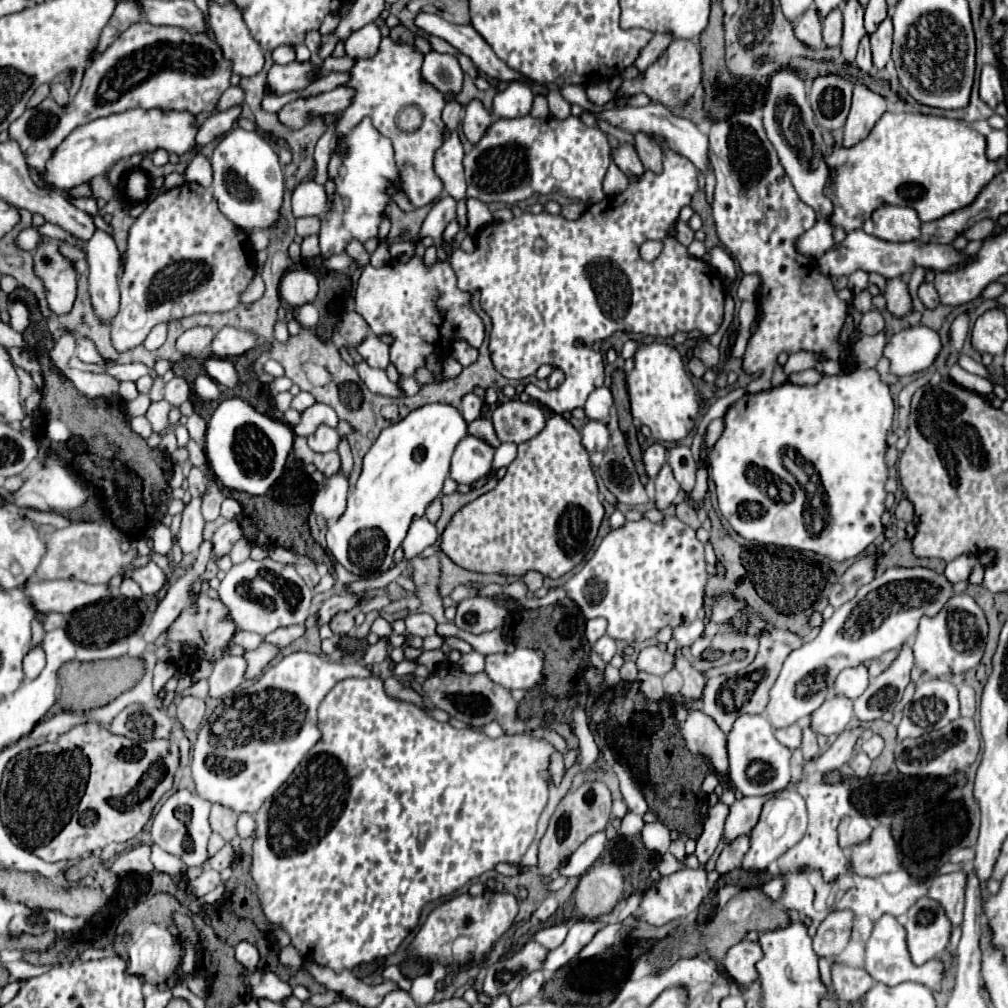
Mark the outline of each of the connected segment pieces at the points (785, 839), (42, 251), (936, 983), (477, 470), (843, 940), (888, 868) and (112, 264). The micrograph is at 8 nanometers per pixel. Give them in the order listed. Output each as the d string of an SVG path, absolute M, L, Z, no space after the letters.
M794 788L780 792L776 798L768 800L764 804L762 816L760 816L758 824L754 826L754 830L750 832L752 844L750 844L748 854L744 856L742 868L746 868L746 870L766 870L766 866L772 860L778 860L788 848L792 848L796 842L800 842L804 834L806 834L806 804L804 804L804 798Z
M42 240L34 250L34 268L46 286L46 300L54 314L70 312L76 300L76 272L72 262L60 256L56 240Z
M884 914L876 924L874 930L866 942L866 958L864 958L864 968L866 972L876 980L882 982L886 986L896 986L900 982L912 980L912 982L920 982L932 990L938 990L944 978L944 962L940 958L932 958L930 962L922 964L922 966L914 966L914 962L910 962L910 954L906 950L906 930L904 926L890 914Z
M466 436L454 450L450 464L450 478L458 484L472 484L490 472L494 460L494 448L486 442Z
M850 910L828 914L818 926L816 936L812 938L812 946L818 958L830 958L830 960L836 958L850 940L852 924L854 924L854 914Z
M878 826L872 832L870 840L854 846L850 854L852 854L852 870L860 876L880 876L902 868L898 846L892 838L890 828L886 826Z
M94 230L92 238L86 242L86 262L94 312L102 322L110 322L120 304L120 254L116 250L114 238L108 232Z

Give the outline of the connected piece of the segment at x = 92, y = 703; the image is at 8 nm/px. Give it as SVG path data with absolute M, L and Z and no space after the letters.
M122 656L114 660L96 660L96 662L78 662L78 660L66 662L58 670L58 678L62 684L58 704L62 710L78 710L78 712L106 706L118 694L134 688L142 680L142 674L144 674L144 660L132 656Z

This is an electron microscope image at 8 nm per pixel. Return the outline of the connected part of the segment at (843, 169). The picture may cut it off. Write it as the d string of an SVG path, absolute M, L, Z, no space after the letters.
M886 112L870 136L856 144L854 148L836 146L834 152L828 152L826 164L834 172L834 182L824 190L824 194L834 202L834 214L830 218L832 226L840 226L846 232L862 228L862 222L870 218L878 206L910 206L918 212L922 222L938 220L954 210L970 206L974 198L984 190L984 186L1002 172L1000 160L988 160L986 156L986 138L972 130L960 120L950 120L942 116L922 116L912 112Z

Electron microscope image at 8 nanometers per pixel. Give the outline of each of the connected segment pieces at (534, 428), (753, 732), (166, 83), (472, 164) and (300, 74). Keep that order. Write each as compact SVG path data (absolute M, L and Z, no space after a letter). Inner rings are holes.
M510 400L498 408L492 408L490 418L500 442L522 444L546 426L546 412L536 402Z
M742 714L726 734L726 750L730 758L730 778L744 796L764 796L790 784L790 750L782 746L770 722L760 714Z
M142 20L124 30L118 40L86 68L86 88L80 88L76 98L66 106L46 98L36 108L26 110L10 124L10 138L20 144L28 166L42 174L44 164L62 140L88 120L120 114L130 108L172 108L192 114L214 112L218 98L230 86L230 76L232 62L222 56L220 46L210 34L190 34L182 28L152 26Z
M530 114L512 120L502 118L494 122L484 138L464 156L468 198L478 198L486 204L516 204L528 200L532 194L544 196L550 192L562 192L568 198L596 204L606 198L602 190L602 180L608 164L608 136L600 128L590 128L582 124L576 116L568 116L566 120L558 120L554 116L540 120ZM558 158L568 162L570 168L568 178L562 182L552 176L552 164Z
M290 62L290 64L274 64L268 72L268 86L274 94L288 94L288 92L300 92L326 72L322 66L306 62Z

